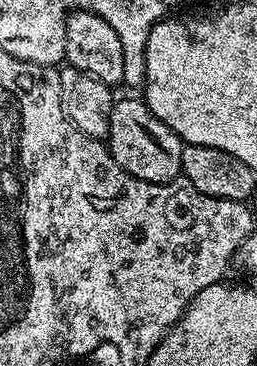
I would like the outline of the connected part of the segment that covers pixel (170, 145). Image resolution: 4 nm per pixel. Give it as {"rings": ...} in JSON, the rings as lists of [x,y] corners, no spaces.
{"rings":[[[118,97],[113,103],[113,111],[109,117],[109,133],[107,135],[109,155],[131,176],[144,182],[172,182],[181,174],[180,136],[159,116],[151,112],[151,108],[140,97]]]}

